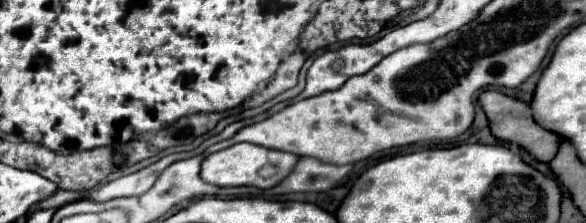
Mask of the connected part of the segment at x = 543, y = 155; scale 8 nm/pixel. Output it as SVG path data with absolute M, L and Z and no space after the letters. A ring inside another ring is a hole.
M485 91L479 95L479 103L481 107L485 109L487 113L487 119L489 119L489 127L493 131L493 135L497 139L503 139L503 141L513 141L513 143L519 143L521 147L525 147L537 161L543 161L543 163L549 163L557 151L559 151L559 145L561 145L561 137L553 131L547 131L543 127L537 125L537 121L533 119L531 115L531 107L515 97L509 97L501 91Z

